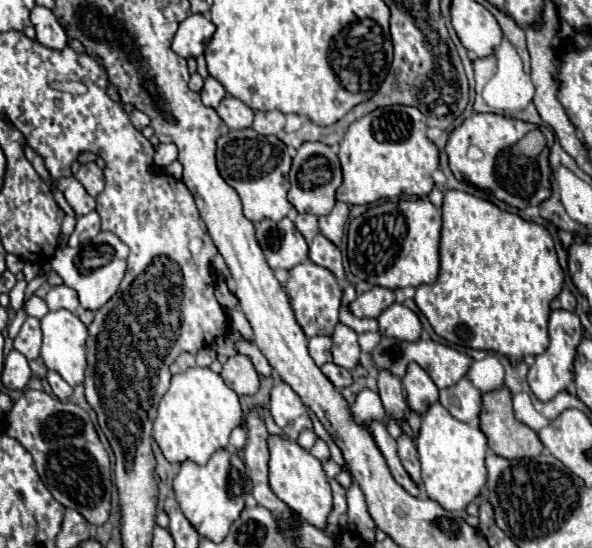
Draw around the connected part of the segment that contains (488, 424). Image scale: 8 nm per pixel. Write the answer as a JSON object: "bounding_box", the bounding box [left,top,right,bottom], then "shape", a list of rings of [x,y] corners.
{"bounding_box":[480,387,542,459],"shape":[[[506,387],[496,389],[496,391],[488,391],[482,395],[482,413],[480,413],[480,429],[486,433],[488,437],[488,447],[504,457],[504,459],[524,459],[524,457],[536,457],[542,453],[542,443],[536,435],[536,431],[532,431],[530,427],[526,427],[524,423],[514,419],[512,413],[512,395]]]}

